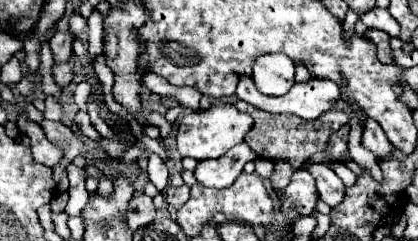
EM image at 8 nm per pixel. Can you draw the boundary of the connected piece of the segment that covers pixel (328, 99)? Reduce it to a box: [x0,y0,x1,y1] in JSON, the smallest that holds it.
[236,76,340,120]

